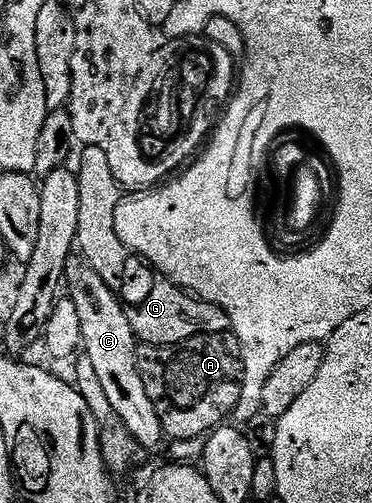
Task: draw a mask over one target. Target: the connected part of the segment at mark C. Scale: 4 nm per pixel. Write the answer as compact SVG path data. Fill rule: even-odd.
M72 257L68 260L66 272L67 298L74 301L74 306L78 308L78 317L82 324L82 355L83 358L94 365L94 374L98 376L98 382L102 385L106 398L110 400L110 409L113 416L118 420L119 426L131 435L137 448L148 451L156 451L160 447L160 442L165 442L166 436L162 429L162 421L158 421L158 413L154 413L154 401L146 394L146 385L142 385L142 377L138 373L138 357L136 349L138 340L130 321L124 312L124 306L120 303L120 298L108 288L106 281L96 270L90 266L83 258Z

